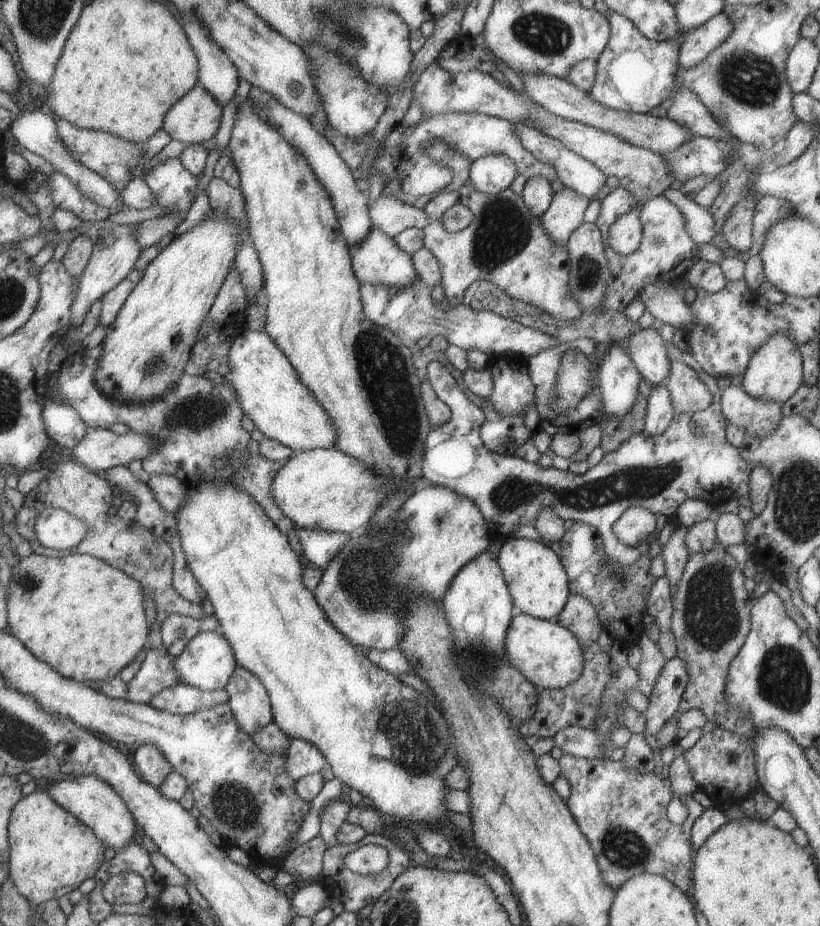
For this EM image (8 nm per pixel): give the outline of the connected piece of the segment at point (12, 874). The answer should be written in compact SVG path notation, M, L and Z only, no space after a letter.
M40 786L13 805L8 818L7 830L8 876L13 881L18 894L22 894L31 905L41 907L47 900L67 896L83 880L91 878L104 861L104 844L78 818L53 802Z

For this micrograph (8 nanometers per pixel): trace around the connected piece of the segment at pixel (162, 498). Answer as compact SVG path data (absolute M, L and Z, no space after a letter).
M154 474L146 480L150 493L158 505L174 515L184 497L184 486L180 480L168 474Z

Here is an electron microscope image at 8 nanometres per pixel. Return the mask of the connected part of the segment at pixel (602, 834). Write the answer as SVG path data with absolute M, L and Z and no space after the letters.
M563 753L558 763L560 764L560 775L570 784L570 795L565 800L569 812L594 852L602 879L614 891L628 878L643 873L664 876L683 892L689 890L689 884L692 883L691 852L693 852L690 830L695 819L699 818L704 811L690 794L680 796L688 813L685 820L676 825L666 817L666 806L672 795L667 778L661 780L654 773L641 774L629 768L622 760L611 761L606 756L602 759L588 759Z

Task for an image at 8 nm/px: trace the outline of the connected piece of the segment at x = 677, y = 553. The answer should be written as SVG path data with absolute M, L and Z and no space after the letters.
M676 524L674 533L671 533L667 543L661 547L661 558L664 560L665 576L669 583L671 593L675 592L677 583L681 578L689 551L684 543L686 527Z

